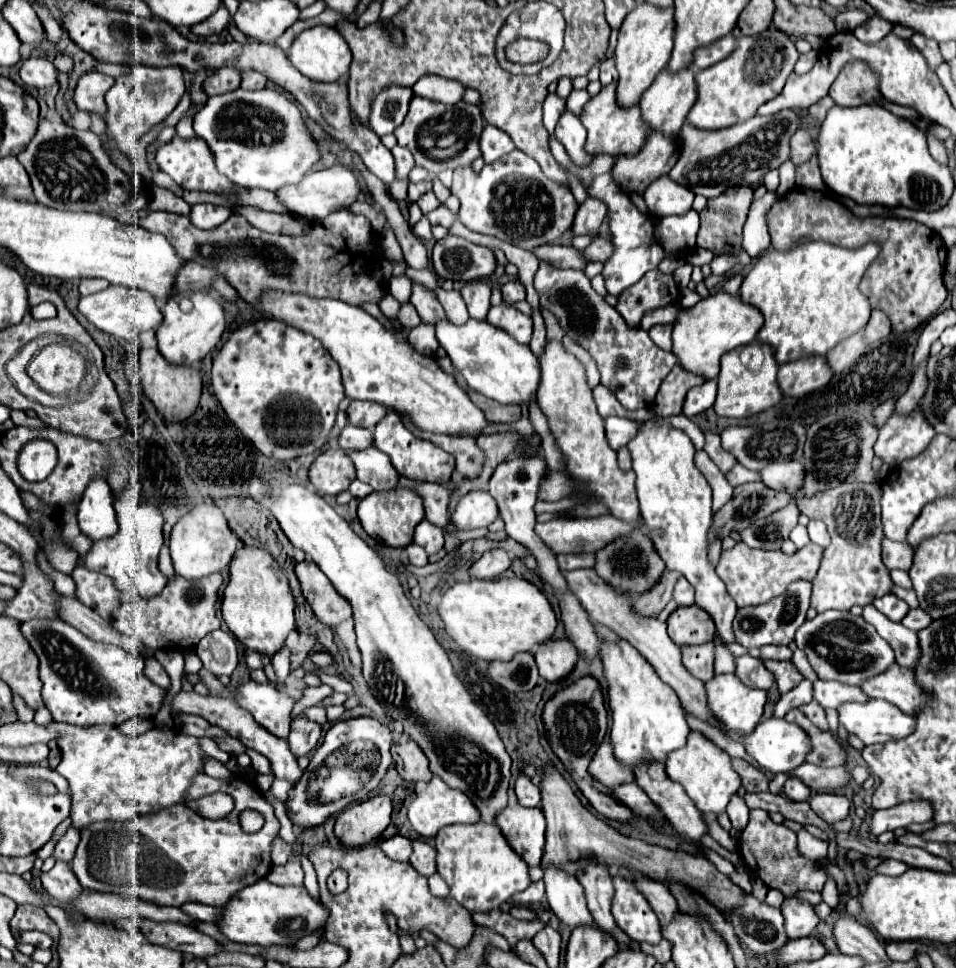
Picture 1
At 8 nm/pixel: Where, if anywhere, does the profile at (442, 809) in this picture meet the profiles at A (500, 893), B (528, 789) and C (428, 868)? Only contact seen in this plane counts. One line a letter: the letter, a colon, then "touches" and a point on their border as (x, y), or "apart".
A: touches (455, 823)
B: apart
C: touches (423, 838)

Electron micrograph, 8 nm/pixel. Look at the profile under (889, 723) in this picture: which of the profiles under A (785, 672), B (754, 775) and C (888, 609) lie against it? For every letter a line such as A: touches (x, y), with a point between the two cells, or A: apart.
A: apart
B: apart
C: apart

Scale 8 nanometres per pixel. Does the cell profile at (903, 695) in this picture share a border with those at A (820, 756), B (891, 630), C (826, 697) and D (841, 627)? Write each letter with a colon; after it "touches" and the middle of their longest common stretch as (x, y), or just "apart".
A: apart
B: touches (903, 666)
C: touches (865, 692)
D: touches (878, 673)

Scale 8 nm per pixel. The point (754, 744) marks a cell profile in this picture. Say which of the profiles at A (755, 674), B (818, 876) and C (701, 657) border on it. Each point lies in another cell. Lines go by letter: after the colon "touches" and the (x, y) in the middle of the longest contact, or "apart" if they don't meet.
A: apart
B: apart
C: apart

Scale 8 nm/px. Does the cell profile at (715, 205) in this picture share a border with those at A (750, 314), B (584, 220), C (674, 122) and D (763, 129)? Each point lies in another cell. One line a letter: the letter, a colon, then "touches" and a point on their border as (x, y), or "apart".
A: apart
B: apart
C: apart
D: touches (729, 188)

